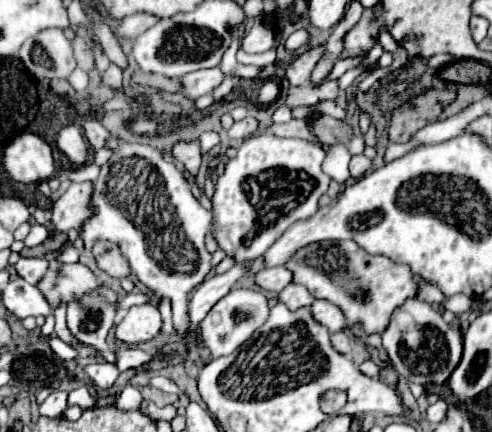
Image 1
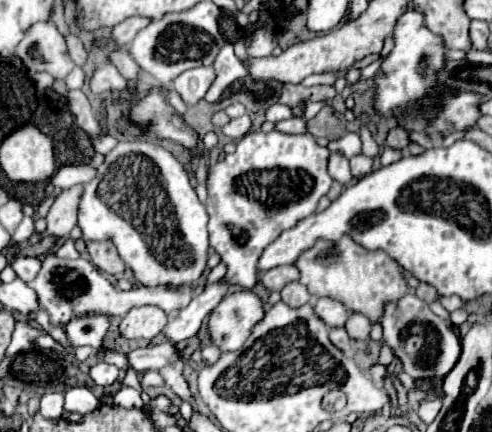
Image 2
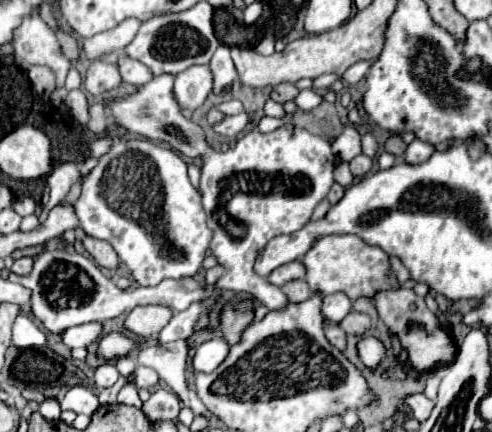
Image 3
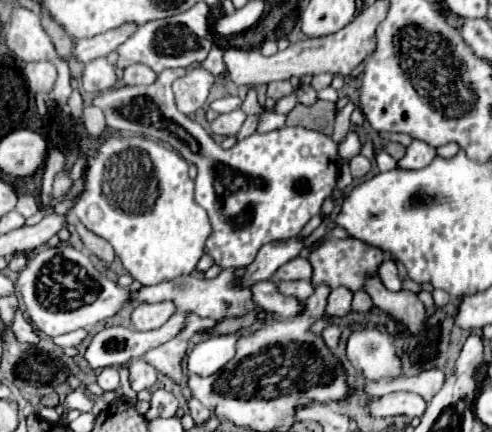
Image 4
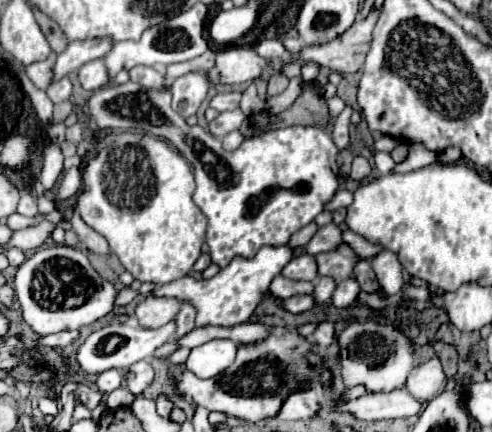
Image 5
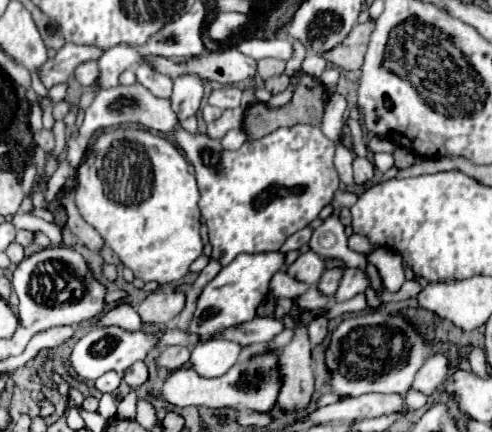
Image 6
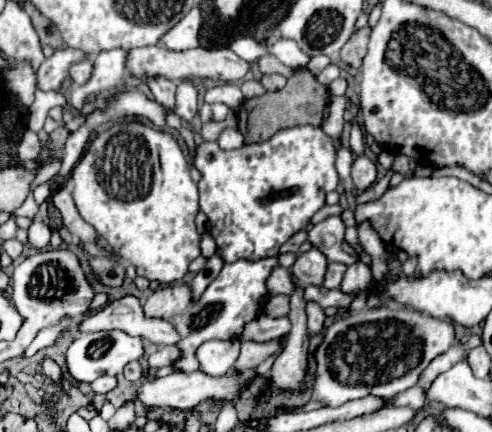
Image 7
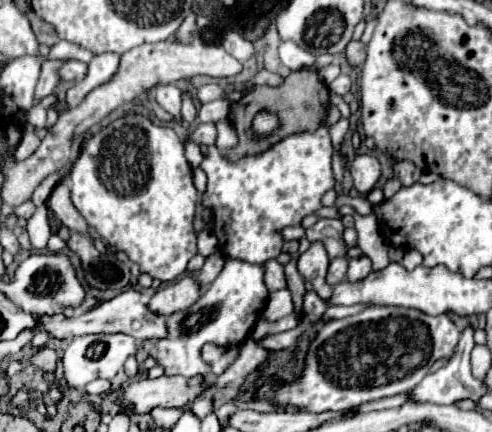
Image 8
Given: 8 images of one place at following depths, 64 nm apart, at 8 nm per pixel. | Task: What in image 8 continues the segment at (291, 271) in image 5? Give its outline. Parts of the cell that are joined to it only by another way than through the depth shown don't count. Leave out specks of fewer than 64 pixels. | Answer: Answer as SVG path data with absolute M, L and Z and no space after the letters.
M312 242L310 248L298 256L298 272L308 280L322 300L332 296L332 286L326 282L326 270L330 264L330 256L322 242Z

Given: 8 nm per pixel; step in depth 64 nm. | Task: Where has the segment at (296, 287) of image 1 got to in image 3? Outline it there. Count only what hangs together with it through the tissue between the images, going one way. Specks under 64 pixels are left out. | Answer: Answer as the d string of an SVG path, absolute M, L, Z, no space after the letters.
M292 280L292 282L286 282L282 286L282 292L288 296L290 302L304 302L312 296L312 290L308 288L308 284L304 280Z

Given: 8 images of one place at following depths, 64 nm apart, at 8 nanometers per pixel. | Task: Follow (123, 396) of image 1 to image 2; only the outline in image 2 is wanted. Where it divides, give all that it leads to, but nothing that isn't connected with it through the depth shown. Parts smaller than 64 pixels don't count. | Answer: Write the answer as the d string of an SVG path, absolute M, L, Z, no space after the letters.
M122 386L120 392L116 392L114 402L116 402L118 406L126 406L126 408L132 408L132 406L142 408L142 406L144 406L144 402L142 402L142 398L140 398L140 392L134 390L134 388L128 388L128 386Z

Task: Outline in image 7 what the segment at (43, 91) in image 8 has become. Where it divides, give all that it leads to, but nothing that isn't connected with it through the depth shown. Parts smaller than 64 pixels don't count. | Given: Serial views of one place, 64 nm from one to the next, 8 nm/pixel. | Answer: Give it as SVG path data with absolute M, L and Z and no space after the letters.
M74 48L56 50L38 68L38 88L44 92L60 88L62 82L68 78L68 68L84 58L86 58L86 54L80 50L74 50Z

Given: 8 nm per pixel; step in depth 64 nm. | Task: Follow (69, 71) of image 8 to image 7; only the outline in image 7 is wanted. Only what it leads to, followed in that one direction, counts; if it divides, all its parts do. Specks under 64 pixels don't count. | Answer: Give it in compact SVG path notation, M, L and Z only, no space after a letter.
M82 60L82 62L76 62L74 66L70 66L70 80L74 84L84 84L84 80L88 80L88 76L92 74L92 62L90 60Z

